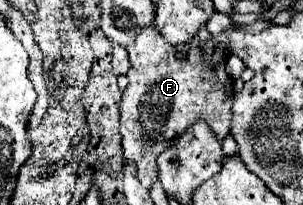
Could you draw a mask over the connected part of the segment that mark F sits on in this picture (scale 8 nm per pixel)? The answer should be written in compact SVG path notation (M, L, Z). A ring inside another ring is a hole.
M150 25L126 47L130 55L130 83L120 103L120 135L124 161L134 161L138 165L138 179L146 189L158 179L156 157L166 151L188 125L206 119L220 141L230 133L234 85L232 77L226 73L228 51L218 37L210 37L204 43L192 37L190 45L186 57L180 59L176 49L164 41L154 25Z

